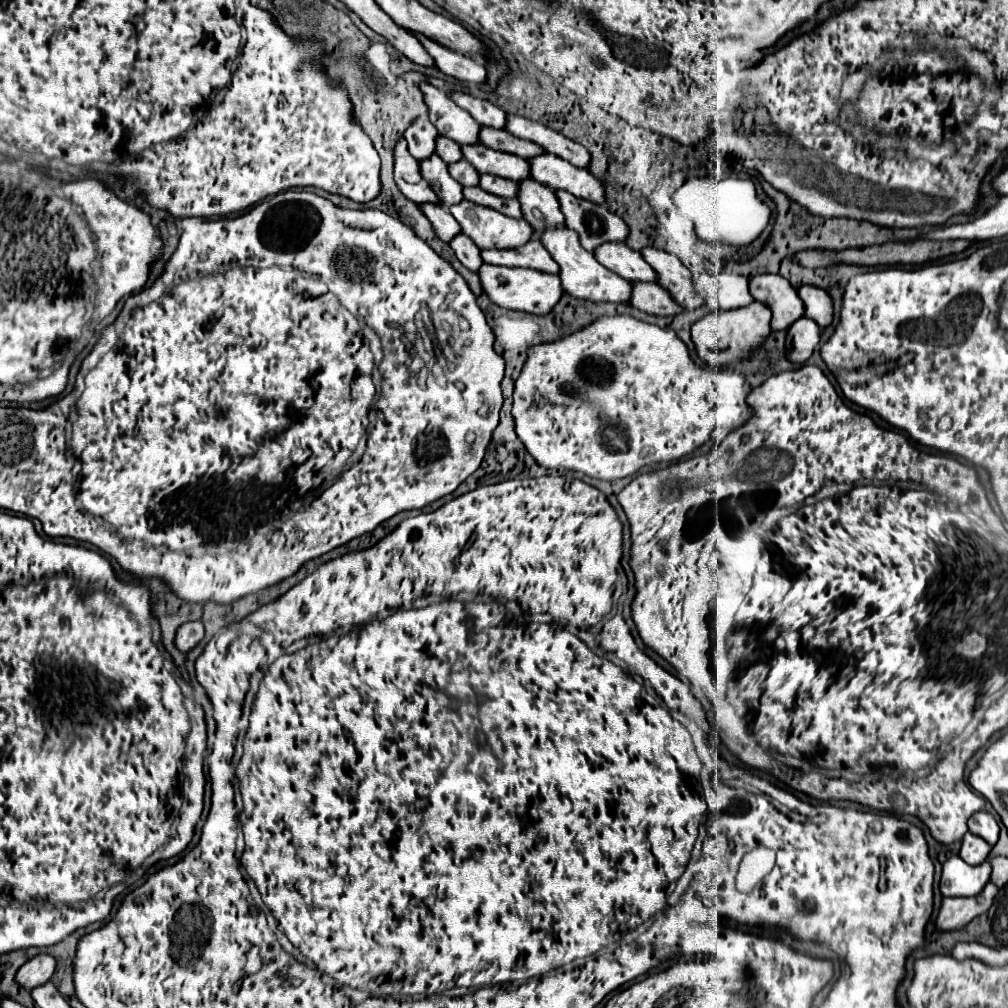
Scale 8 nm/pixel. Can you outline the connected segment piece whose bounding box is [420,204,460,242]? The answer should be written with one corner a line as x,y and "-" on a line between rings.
424,204
420,208
426,214
426,218
432,222
434,232
440,240
450,242
460,232
460,224
456,224
456,218
448,210
440,208
438,204

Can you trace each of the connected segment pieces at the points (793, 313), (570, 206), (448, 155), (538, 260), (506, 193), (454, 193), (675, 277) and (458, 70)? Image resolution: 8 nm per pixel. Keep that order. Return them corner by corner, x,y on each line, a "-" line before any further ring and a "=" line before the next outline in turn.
760,274
750,278
750,294
772,310
772,330
788,330
800,316
804,316
804,302
796,288
782,276
=
556,192
562,214
566,218
566,226
574,230
580,238
580,244
594,252
600,244
606,242
624,242
628,236
628,226
622,218
612,214
606,204
592,204
588,200
580,200
568,192
=
438,136
436,140
436,154
446,162
446,164
454,164
458,160
462,160
462,152
460,146
454,140
448,140
444,136
=
532,238
528,244
514,248
514,250
488,250
482,252
482,260
494,266
524,266
532,270
540,270
546,274
560,274
560,268
556,268
556,262
548,254
548,250
540,244
538,238
=
482,174
480,176
480,188
484,188
490,194
502,196
502,198
516,198
518,196
518,184
512,180
504,180
492,174
=
436,154
420,162
420,172
446,208
464,200
462,186
448,174
448,166
=
644,248
642,256
656,270
658,284
666,288
680,306
688,310
696,310
704,304
704,300
692,288
690,270
676,256
658,248
=
416,34
416,38
422,42
426,52
436,60
438,70
442,70
446,76
452,76
460,82
474,82
474,84
486,82
486,68
476,60
472,60
470,56
452,52
422,34

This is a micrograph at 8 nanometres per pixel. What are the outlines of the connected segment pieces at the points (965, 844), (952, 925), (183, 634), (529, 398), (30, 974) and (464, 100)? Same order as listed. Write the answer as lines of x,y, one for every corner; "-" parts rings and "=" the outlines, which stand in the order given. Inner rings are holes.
966,832
964,840
962,840
960,858
964,862
968,862
970,866
978,866
978,864
982,864
988,858
990,850
992,850
992,846
986,840
982,840
980,836
974,836
974,834
=
990,882
984,888
984,892
978,894
978,898
944,898
936,926
940,930
964,928
968,920
988,912
988,908
992,906
992,900
996,898
996,892
998,892
998,886
=
188,622
182,624
176,632
176,648
180,652
190,652
200,640
204,638
204,624
202,622
=
604,316
604,318
596,320
594,324
582,328
580,332
566,336
558,342
532,346
528,352
528,360
526,360
524,370
522,370
522,376
516,380
514,406
512,406
512,416
516,422
516,434
524,442
524,446
532,454
532,458
542,468
568,468
568,470
576,470
576,472
582,472
586,476
600,478
600,480
624,478
624,476
636,474
640,468
644,468
648,464
676,462
676,460
688,456
692,450
696,450
706,440
710,440
710,434
716,426
722,426
726,430
738,428
738,422
742,422
742,416
746,412
748,412
748,406
746,406
746,392
744,392
744,376
738,370
724,368
720,372
718,370
714,372
708,368
700,368
698,364
692,362
686,344
672,330
664,330
664,328
658,328
652,324
644,324
644,322
630,318
630,316
-
630,368
632,368
632,382
626,382
630,378
624,378
626,376
624,370
628,370
628,376
630,376
=
38,954
20,966
16,974
16,982
28,990
46,984
56,970
56,960
50,954
=
454,92
452,94
452,100
464,108
466,112
470,112
470,116
482,124
482,126
488,126
488,128
504,128
504,116
506,112
500,110
498,106
490,104
490,102
484,102
480,98
474,98
474,96
468,96
468,94
460,94
460,92

